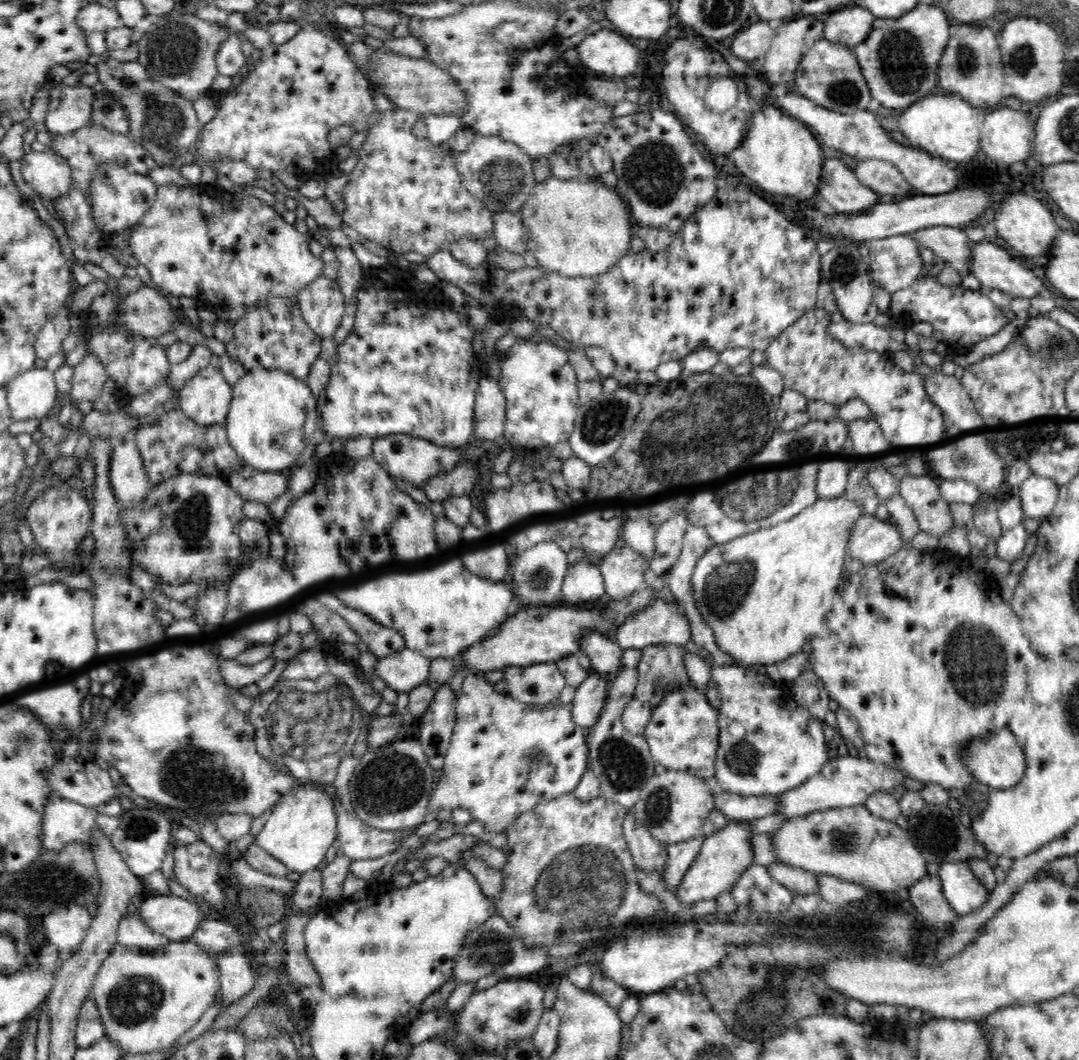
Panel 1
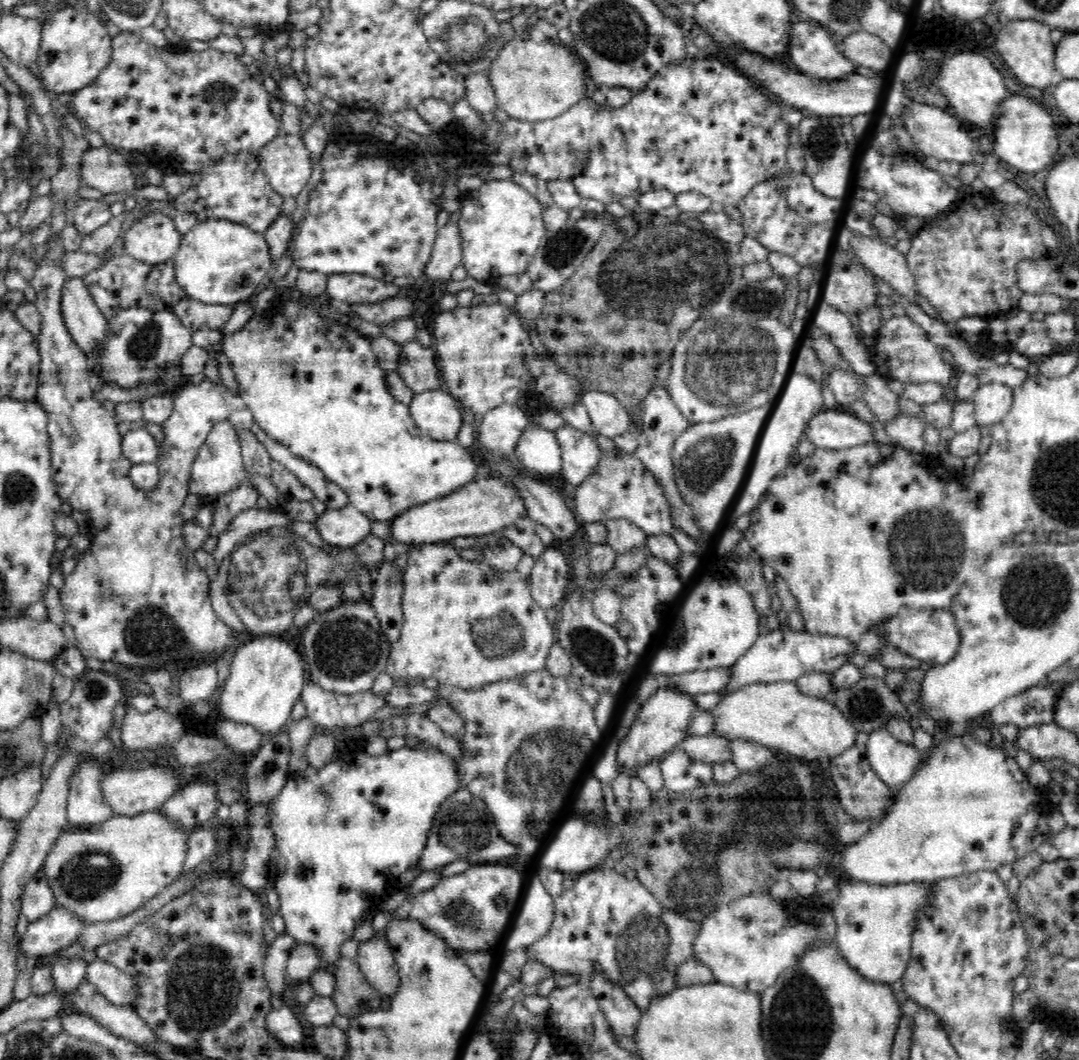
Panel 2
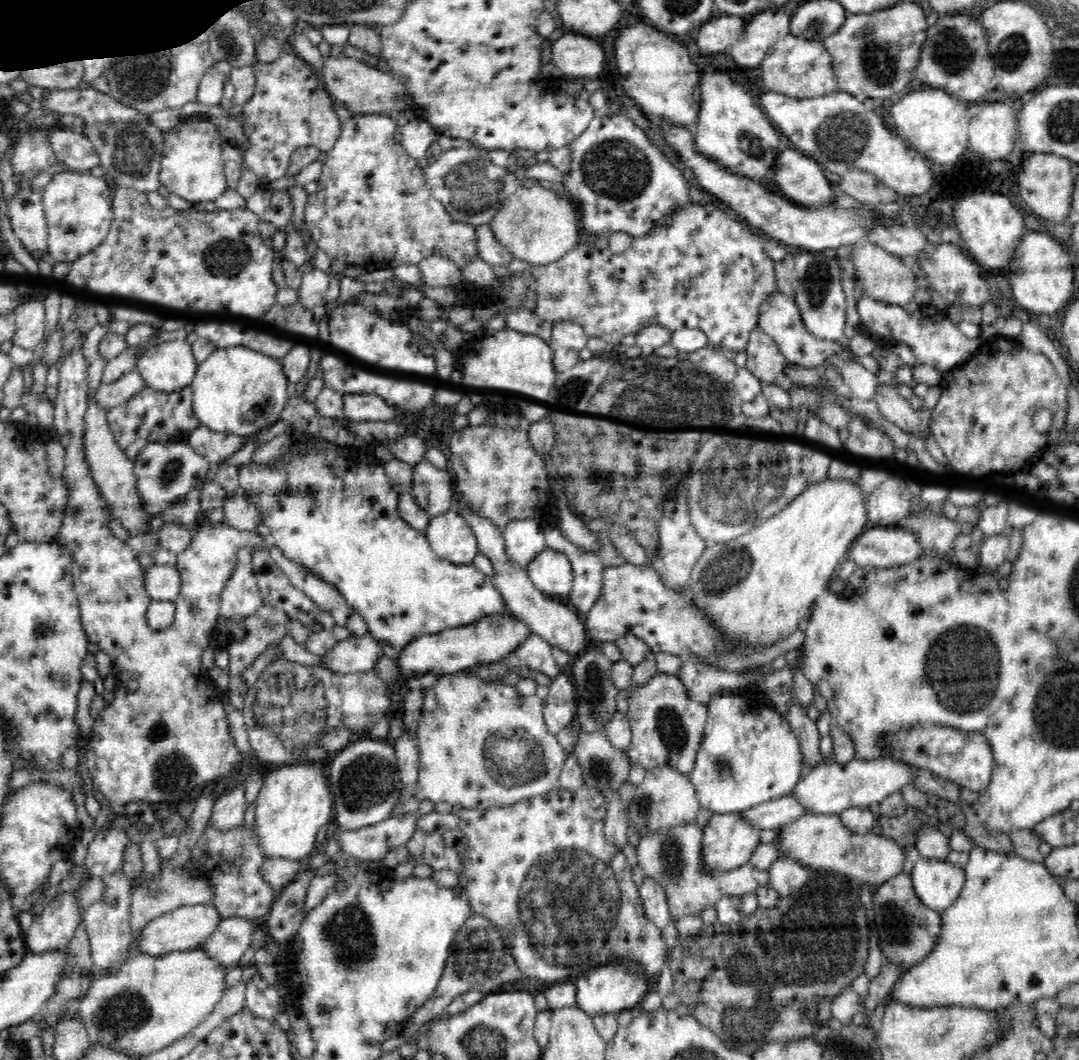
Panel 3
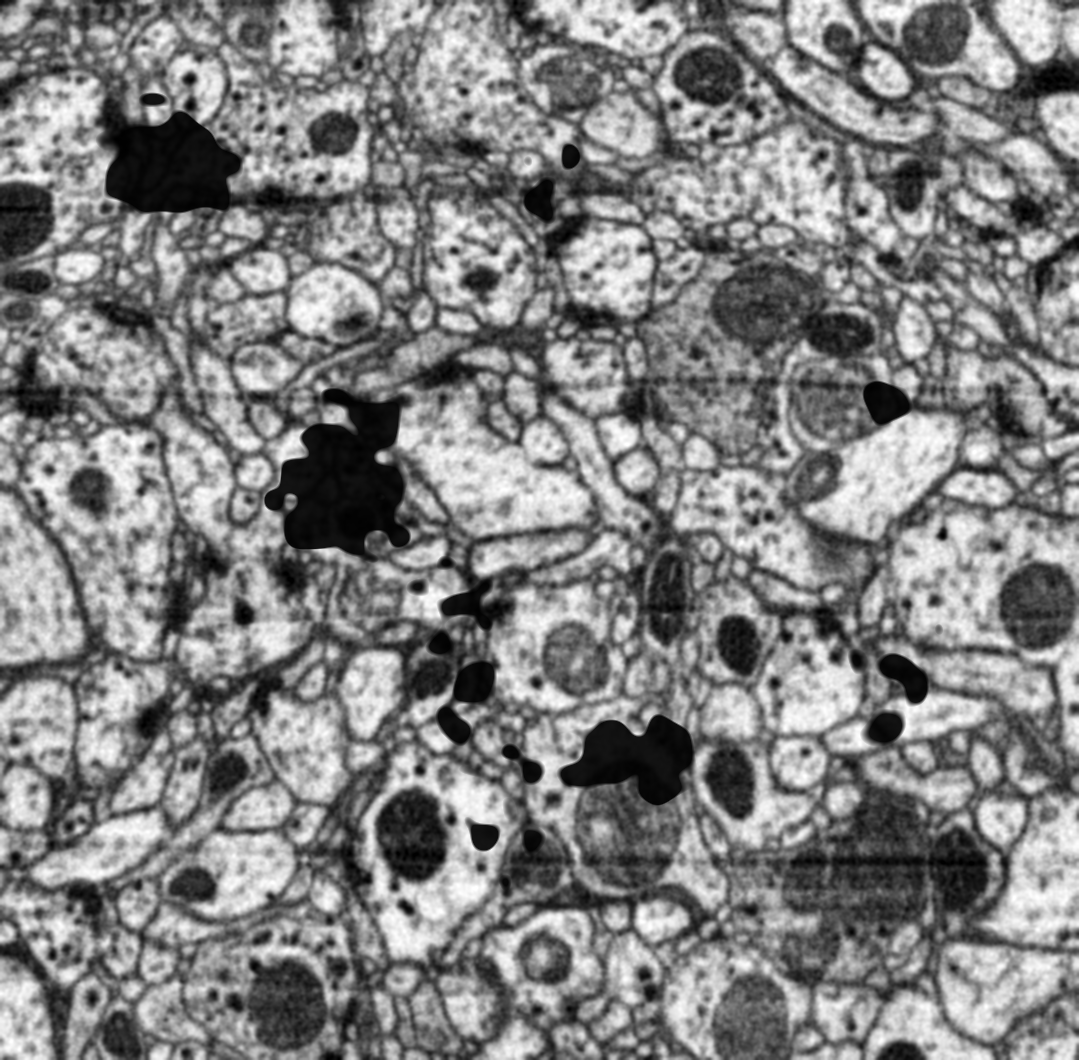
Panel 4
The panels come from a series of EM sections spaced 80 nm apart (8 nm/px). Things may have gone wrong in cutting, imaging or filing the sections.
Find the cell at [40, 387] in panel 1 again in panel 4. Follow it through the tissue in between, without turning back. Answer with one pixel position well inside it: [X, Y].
[76, 267]

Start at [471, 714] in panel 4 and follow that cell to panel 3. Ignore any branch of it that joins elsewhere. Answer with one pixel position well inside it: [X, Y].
[367, 844]

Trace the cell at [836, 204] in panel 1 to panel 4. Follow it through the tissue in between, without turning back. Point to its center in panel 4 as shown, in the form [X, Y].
[886, 76]

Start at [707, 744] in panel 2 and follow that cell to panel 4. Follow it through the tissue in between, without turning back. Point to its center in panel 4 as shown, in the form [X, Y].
[733, 782]

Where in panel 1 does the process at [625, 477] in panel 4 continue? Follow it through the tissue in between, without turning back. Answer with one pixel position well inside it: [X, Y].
[583, 583]

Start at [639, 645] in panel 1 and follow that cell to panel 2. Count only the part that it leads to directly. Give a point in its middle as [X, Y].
[621, 488]

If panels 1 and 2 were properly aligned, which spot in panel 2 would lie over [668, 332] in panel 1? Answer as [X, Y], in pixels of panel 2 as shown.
[629, 177]

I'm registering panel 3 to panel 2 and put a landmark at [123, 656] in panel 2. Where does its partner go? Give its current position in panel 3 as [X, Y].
[148, 803]

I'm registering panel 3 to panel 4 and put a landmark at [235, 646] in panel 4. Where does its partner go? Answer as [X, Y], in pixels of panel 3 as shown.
[150, 759]

